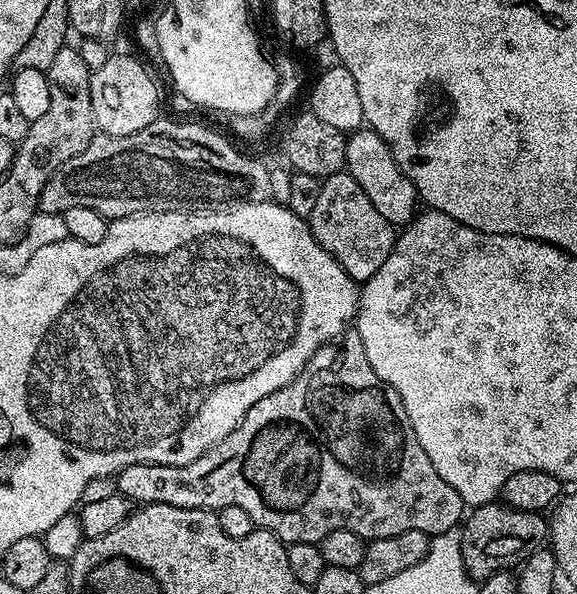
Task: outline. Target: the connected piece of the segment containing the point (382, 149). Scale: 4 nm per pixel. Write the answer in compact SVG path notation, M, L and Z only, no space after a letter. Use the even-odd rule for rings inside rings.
M362 126L346 136L345 171L349 172L352 178L356 178L356 182L360 182L360 190L368 194L372 206L376 206L376 211L387 222L395 226L405 226L414 219L414 207L420 204L418 191L414 189L406 171L396 162L390 145L384 138L380 138L380 134L376 134L373 128Z

